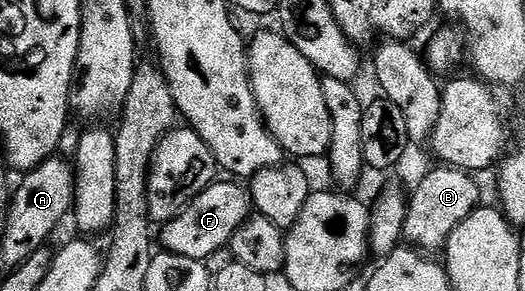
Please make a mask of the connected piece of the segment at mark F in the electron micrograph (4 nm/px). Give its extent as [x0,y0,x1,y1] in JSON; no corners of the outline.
[162,180,253,260]

